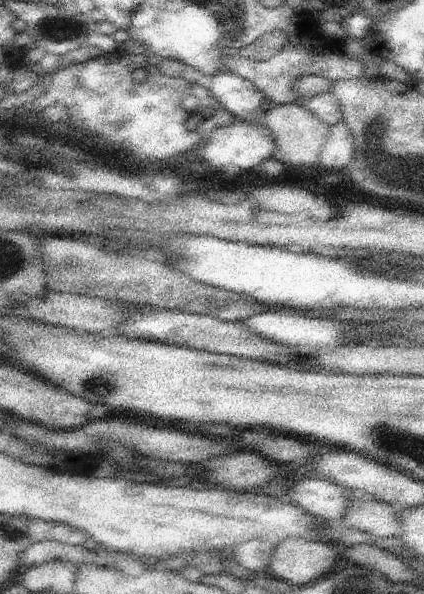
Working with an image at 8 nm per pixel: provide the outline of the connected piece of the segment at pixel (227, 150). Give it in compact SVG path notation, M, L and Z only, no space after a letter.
M232 120L228 126L216 128L210 136L210 140L204 146L204 158L214 166L214 168L222 168L222 166L236 166L240 170L252 170L258 164L264 164L268 160L276 158L276 144L274 138L270 134L270 130L262 124L248 124L242 120Z

